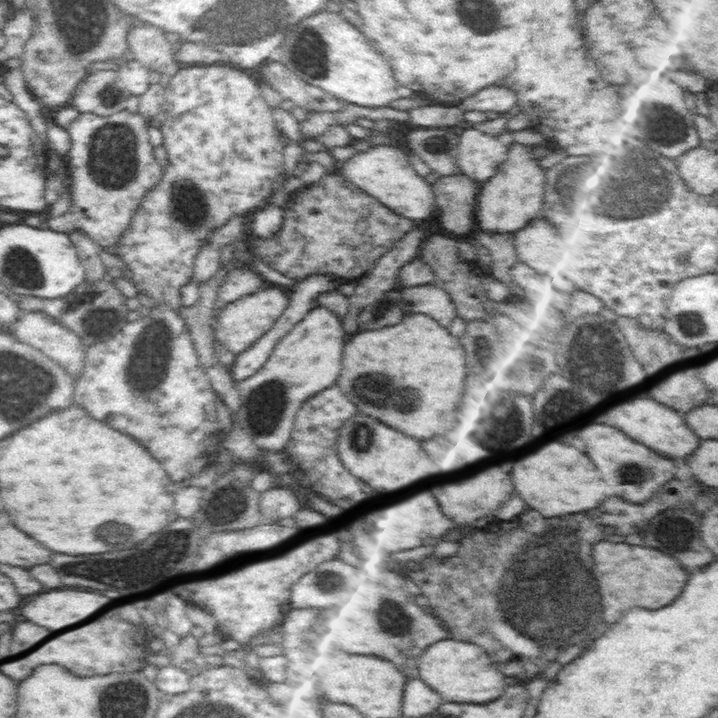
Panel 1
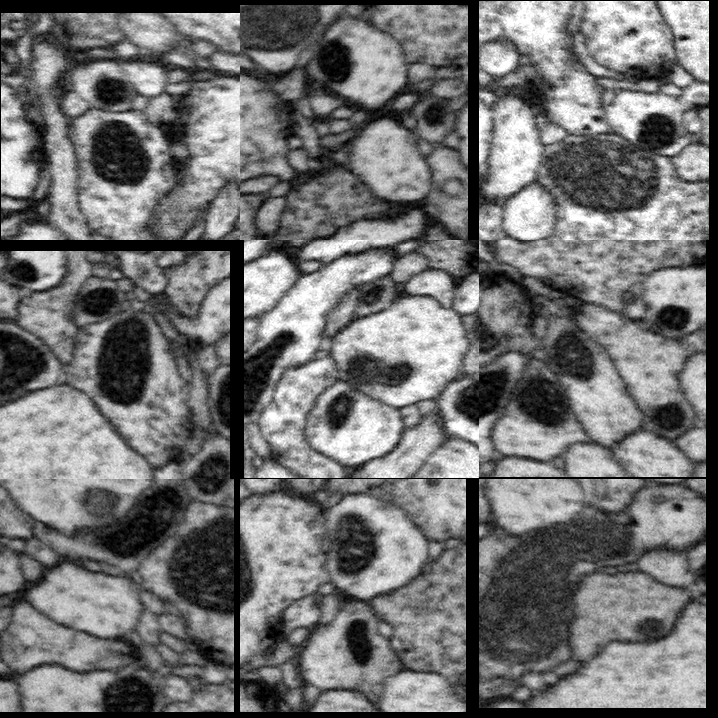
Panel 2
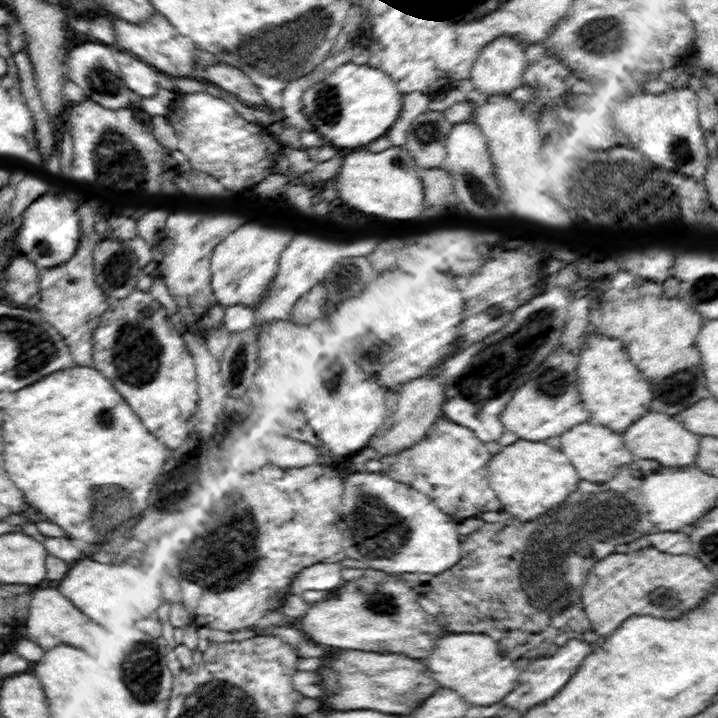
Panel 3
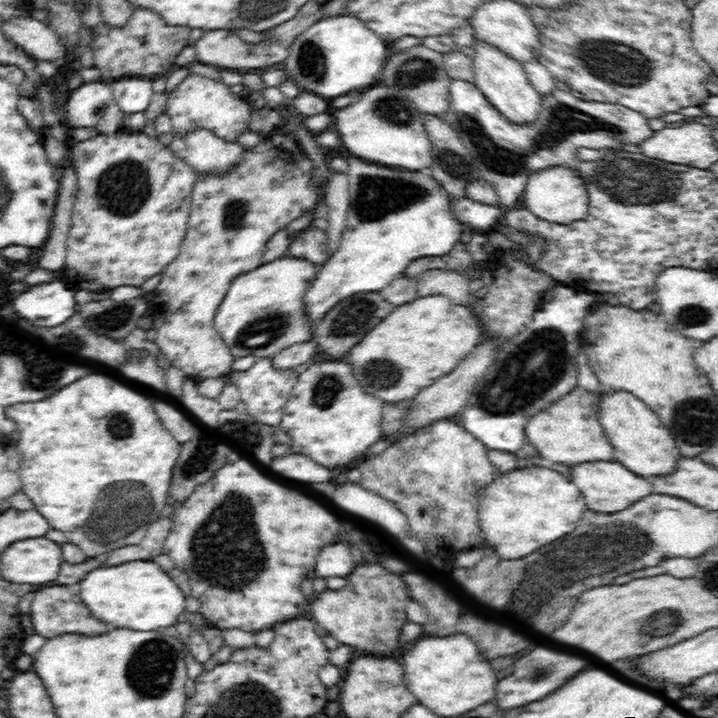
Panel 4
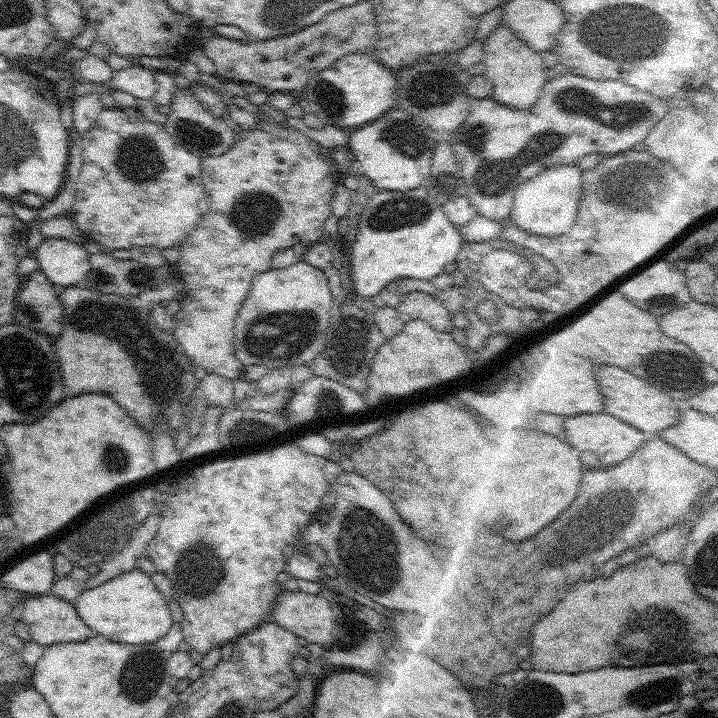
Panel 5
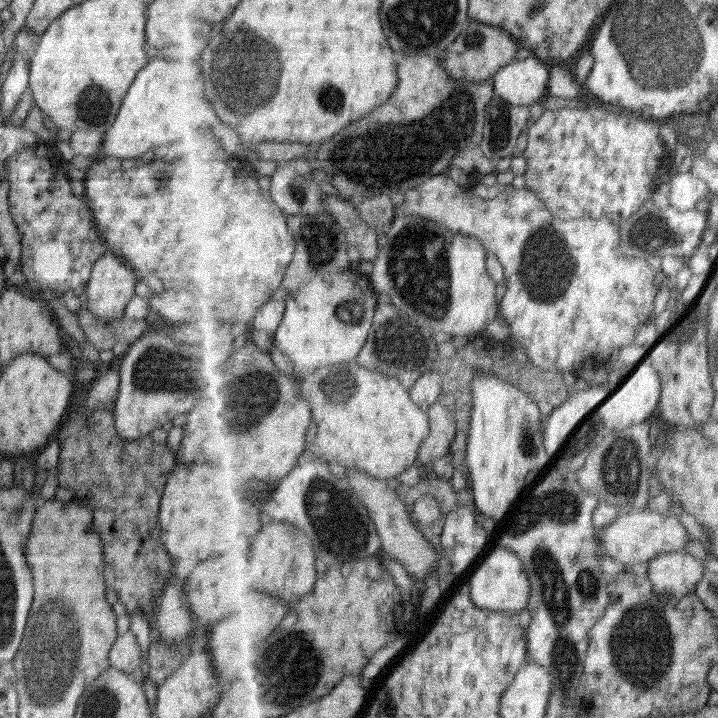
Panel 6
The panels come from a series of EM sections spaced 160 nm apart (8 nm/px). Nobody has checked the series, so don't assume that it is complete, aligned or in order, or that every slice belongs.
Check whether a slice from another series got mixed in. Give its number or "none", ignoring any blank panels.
none

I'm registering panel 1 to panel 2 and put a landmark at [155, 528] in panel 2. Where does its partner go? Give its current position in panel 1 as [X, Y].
[170, 552]

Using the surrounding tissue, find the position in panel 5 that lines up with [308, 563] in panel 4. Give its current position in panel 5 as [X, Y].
[278, 572]

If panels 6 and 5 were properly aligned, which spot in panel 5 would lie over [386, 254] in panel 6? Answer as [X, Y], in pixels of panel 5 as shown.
[263, 369]

